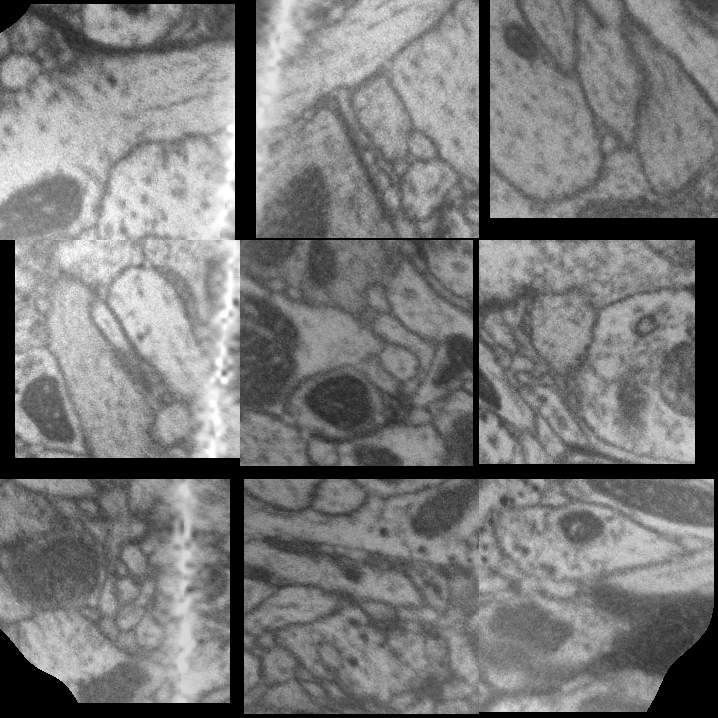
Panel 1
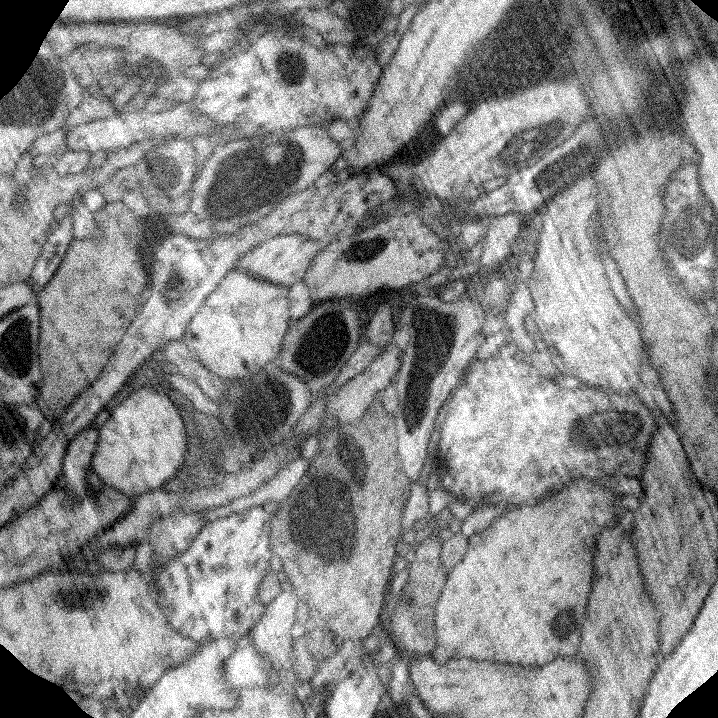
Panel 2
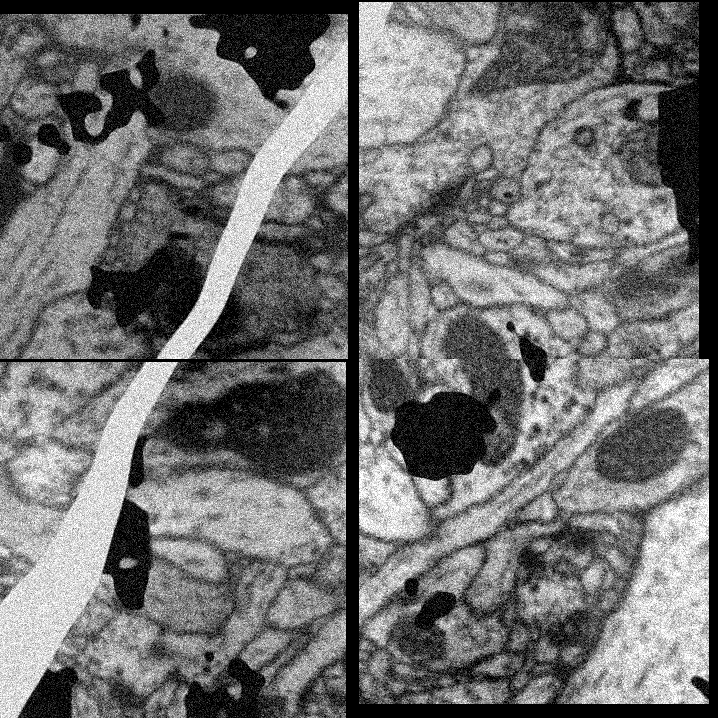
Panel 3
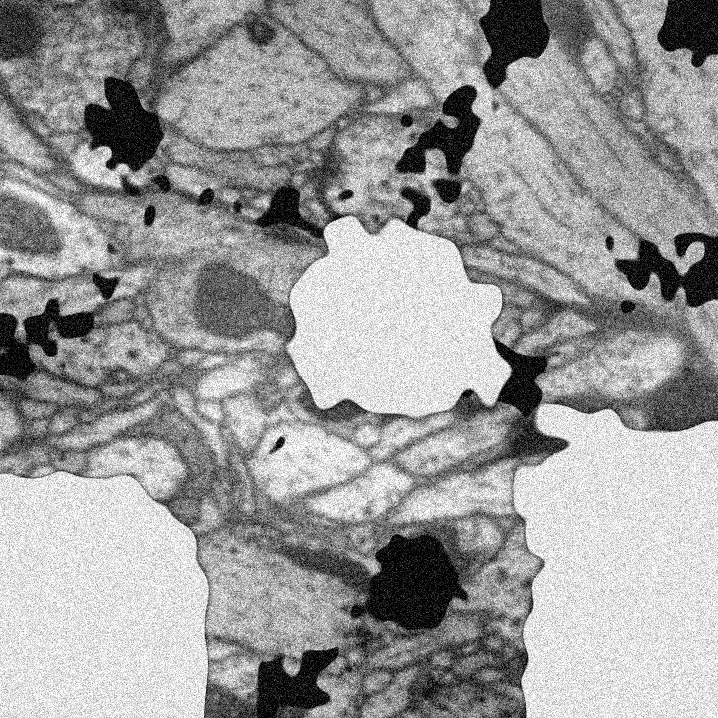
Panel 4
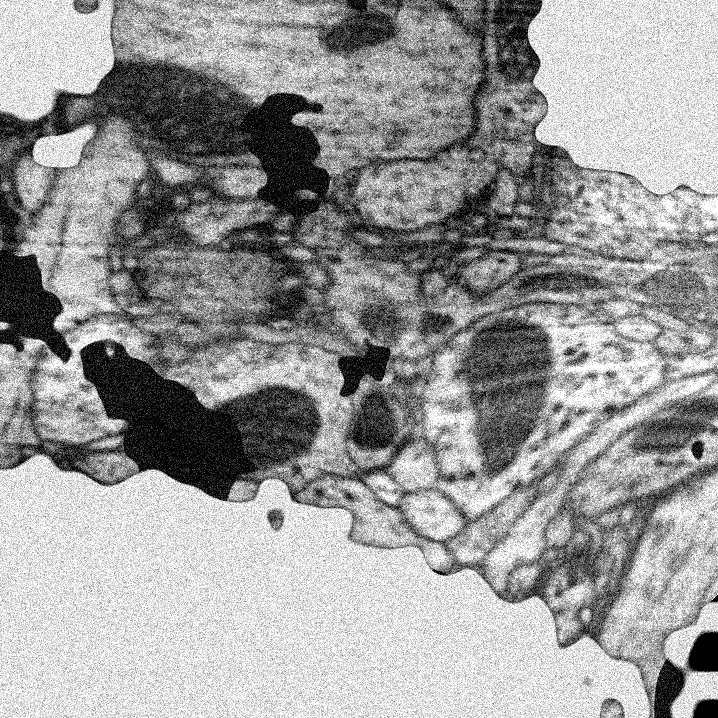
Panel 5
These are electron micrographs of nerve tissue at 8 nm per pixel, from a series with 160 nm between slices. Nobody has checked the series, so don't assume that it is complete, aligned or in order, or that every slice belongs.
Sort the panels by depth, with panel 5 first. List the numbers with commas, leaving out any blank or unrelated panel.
5, 3, 1, 2, 4

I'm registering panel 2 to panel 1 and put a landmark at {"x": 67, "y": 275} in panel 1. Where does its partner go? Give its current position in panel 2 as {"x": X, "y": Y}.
{"x": 59, "y": 485}

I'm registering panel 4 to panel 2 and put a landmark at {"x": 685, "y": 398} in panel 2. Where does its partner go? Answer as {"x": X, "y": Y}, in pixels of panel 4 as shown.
{"x": 513, "y": 78}

